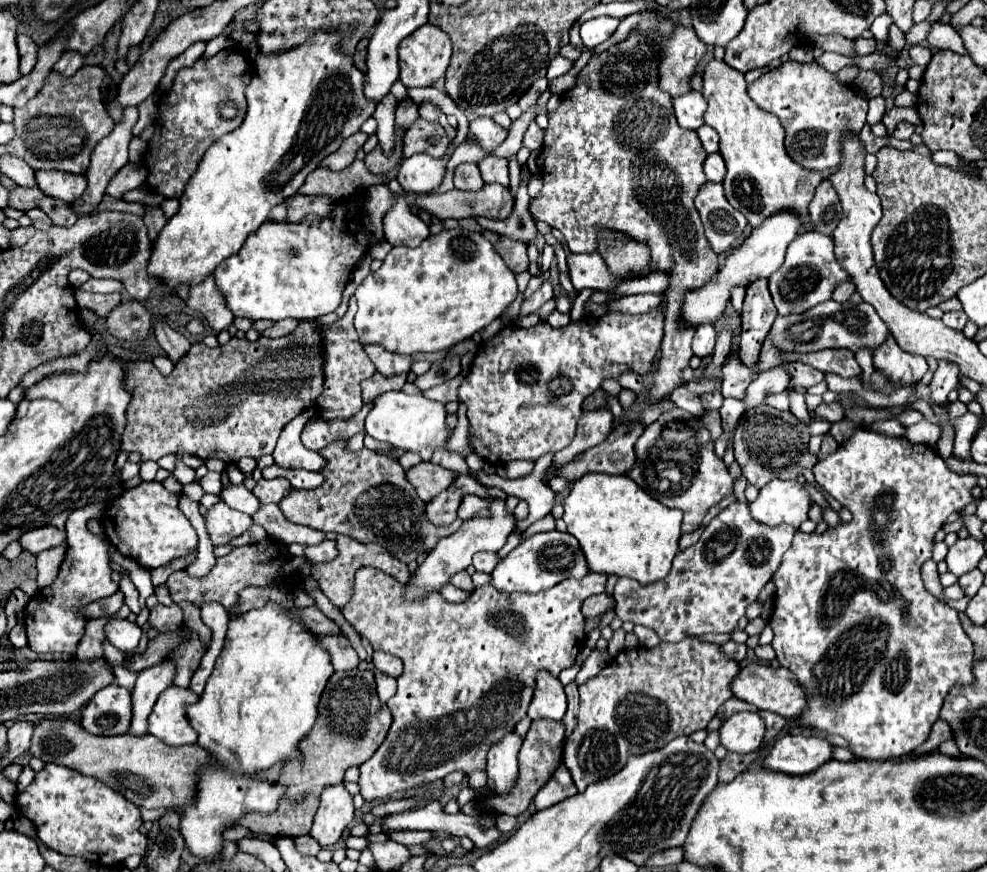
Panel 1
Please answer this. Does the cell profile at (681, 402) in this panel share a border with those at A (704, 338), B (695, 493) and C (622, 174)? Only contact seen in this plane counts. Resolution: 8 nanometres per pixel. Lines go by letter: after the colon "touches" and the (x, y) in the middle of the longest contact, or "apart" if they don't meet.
A: apart
B: touches (688, 412)
C: touches (675, 388)

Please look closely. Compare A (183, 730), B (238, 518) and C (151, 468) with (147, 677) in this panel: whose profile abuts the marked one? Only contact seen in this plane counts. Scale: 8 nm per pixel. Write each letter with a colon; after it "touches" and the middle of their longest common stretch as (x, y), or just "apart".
A: touches (154, 704)
B: apart
C: apart

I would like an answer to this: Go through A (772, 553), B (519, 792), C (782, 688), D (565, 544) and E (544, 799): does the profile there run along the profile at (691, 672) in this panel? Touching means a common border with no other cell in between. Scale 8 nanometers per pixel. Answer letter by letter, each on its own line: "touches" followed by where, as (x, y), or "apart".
A: touches (680, 640)
B: touches (563, 749)
C: touches (732, 681)
D: apart
E: touches (570, 776)

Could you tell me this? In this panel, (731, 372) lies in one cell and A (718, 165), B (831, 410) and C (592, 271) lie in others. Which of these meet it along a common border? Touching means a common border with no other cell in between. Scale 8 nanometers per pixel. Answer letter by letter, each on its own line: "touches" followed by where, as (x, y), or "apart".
A: apart
B: apart
C: apart

